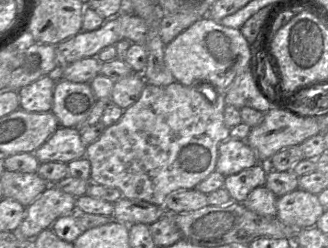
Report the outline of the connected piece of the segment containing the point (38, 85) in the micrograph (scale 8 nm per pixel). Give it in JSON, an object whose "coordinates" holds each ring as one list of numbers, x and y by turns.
{"coordinates":[[47,75,18,90,20,108,29,112,48,112,53,106,57,75]]}

